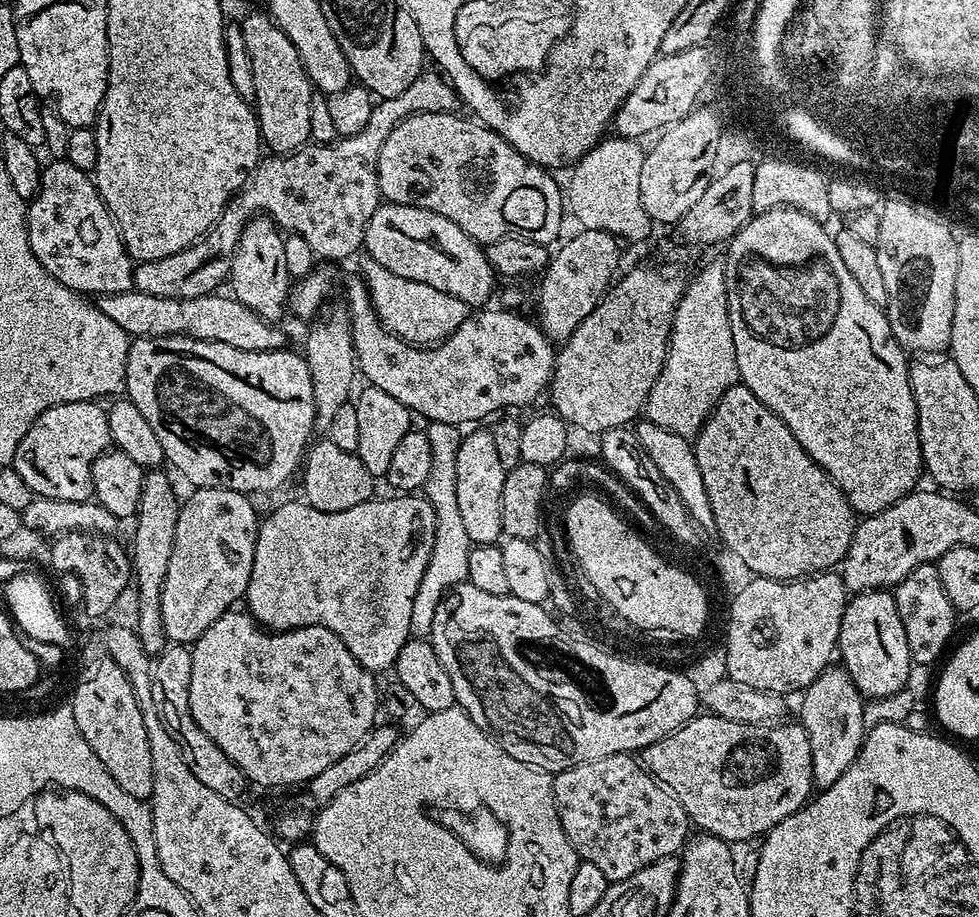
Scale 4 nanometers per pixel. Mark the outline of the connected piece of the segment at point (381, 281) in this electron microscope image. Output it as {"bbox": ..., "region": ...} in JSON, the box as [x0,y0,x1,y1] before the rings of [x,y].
{"bbox":[359,254,470,346],"region":[[[367,254],[361,255],[359,260],[361,272],[359,275],[364,285],[368,287],[378,318],[388,331],[408,344],[417,346],[439,344],[441,340],[454,334],[454,330],[458,330],[458,326],[462,326],[462,322],[470,314],[469,305],[454,298],[454,294],[434,290],[434,286],[426,286],[426,282],[410,282],[410,278],[398,278],[398,274],[390,274],[386,266],[374,262],[374,258]]]}

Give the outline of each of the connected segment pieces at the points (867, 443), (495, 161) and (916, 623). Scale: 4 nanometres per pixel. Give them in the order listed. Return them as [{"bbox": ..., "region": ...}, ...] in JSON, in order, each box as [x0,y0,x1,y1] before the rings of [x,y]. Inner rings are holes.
[{"bbox":[724,208,924,517],"region":[[[775,208],[769,212],[753,215],[748,225],[738,234],[732,237],[726,245],[728,260],[724,264],[726,274],[726,288],[728,290],[728,317],[730,328],[734,334],[734,348],[736,350],[736,365],[740,371],[738,380],[744,384],[798,438],[802,450],[826,470],[826,474],[842,490],[842,494],[850,502],[853,512],[861,517],[873,516],[890,506],[897,504],[902,497],[908,495],[917,487],[916,484],[924,472],[924,459],[922,458],[922,446],[918,428],[918,410],[914,402],[914,390],[910,386],[908,369],[910,367],[909,353],[894,338],[890,330],[887,311],[881,305],[870,302],[866,294],[854,282],[850,270],[842,262],[838,254],[836,237],[830,231],[824,229],[821,221],[815,220],[810,214],[806,214],[797,208]]]},{"bbox":[376,112,566,246],"region":[[[419,112],[406,118],[398,126],[394,126],[394,130],[390,130],[390,138],[382,142],[382,150],[378,154],[376,163],[381,197],[390,204],[409,204],[418,206],[422,210],[434,210],[434,214],[442,214],[442,218],[450,218],[454,226],[462,226],[462,230],[466,230],[466,234],[470,234],[470,238],[474,238],[482,246],[498,242],[498,238],[530,238],[530,242],[551,245],[552,239],[560,232],[564,212],[566,216],[566,196],[561,185],[560,188],[556,185],[556,180],[552,177],[555,175],[549,169],[541,168],[533,160],[528,160],[522,154],[518,154],[518,150],[511,148],[494,129],[485,128],[483,124],[467,115],[464,115],[465,117],[460,115],[456,112]]]},{"bbox":[894,564,958,665],"region":[[[920,564],[910,570],[910,574],[906,574],[906,578],[896,585],[894,595],[898,614],[902,618],[902,630],[906,630],[906,642],[910,646],[913,665],[932,664],[936,659],[939,661],[953,643],[952,631],[956,628],[958,613],[950,598],[946,598],[946,590],[942,590],[942,578],[938,578],[936,565]]]}]

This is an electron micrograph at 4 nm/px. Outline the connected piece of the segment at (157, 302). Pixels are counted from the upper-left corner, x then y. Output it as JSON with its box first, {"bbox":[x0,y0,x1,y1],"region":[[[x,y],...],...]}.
{"bbox":[98,291,285,352],"region":[[[138,291],[119,292],[99,297],[98,306],[106,318],[122,326],[129,337],[137,336],[189,336],[206,342],[222,342],[234,350],[251,352],[278,352],[285,347],[284,332],[271,320],[254,314],[231,294],[213,294],[202,298],[158,298],[154,294]]]}

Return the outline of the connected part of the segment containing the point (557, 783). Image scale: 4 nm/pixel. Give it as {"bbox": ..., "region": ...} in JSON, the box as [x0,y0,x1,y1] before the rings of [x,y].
{"bbox":[552,754,690,882],"region":[[[610,754],[610,758],[594,758],[594,762],[570,766],[552,776],[552,789],[556,813],[566,838],[570,838],[570,846],[574,846],[580,860],[594,862],[610,882],[630,878],[630,874],[638,874],[638,870],[658,862],[658,858],[676,856],[689,839],[690,821],[682,802],[635,755]]]}

